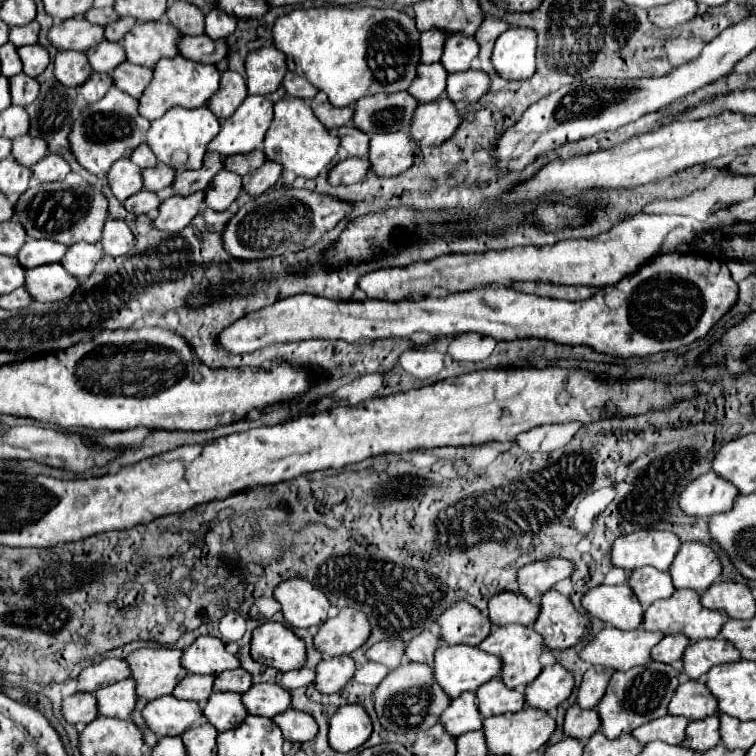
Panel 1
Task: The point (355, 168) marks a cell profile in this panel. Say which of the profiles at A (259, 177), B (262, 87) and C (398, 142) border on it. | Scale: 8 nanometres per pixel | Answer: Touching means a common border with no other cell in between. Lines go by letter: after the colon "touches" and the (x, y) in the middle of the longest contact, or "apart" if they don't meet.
A: apart
B: apart
C: touches (370, 163)

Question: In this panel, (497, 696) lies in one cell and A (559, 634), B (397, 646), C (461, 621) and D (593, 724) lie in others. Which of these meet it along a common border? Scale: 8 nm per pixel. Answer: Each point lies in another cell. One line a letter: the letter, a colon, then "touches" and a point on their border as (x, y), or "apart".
A: apart
B: apart
C: apart
D: apart

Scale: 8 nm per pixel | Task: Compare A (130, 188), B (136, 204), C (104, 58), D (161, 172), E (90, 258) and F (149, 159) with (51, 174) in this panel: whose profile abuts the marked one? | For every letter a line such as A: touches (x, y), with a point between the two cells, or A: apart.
A: apart
B: apart
C: apart
D: apart
E: apart
F: apart

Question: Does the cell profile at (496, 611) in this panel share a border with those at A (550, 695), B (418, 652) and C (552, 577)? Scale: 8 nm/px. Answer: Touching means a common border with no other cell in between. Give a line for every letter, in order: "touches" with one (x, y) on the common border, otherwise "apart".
A: apart
B: apart
C: touches (527, 597)

